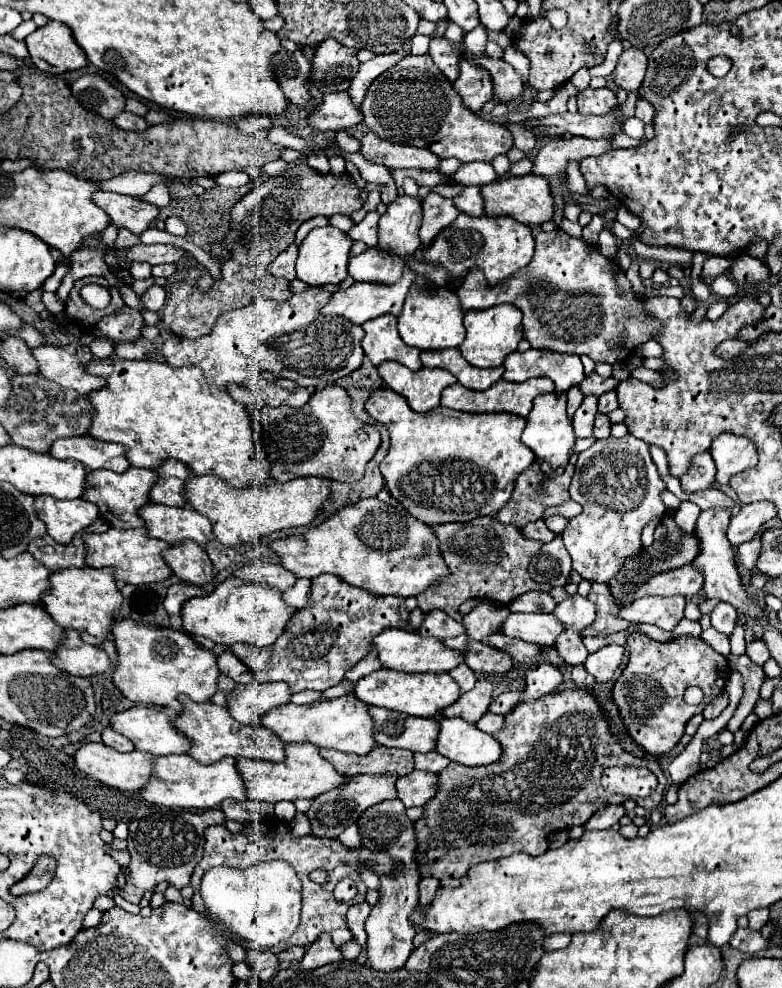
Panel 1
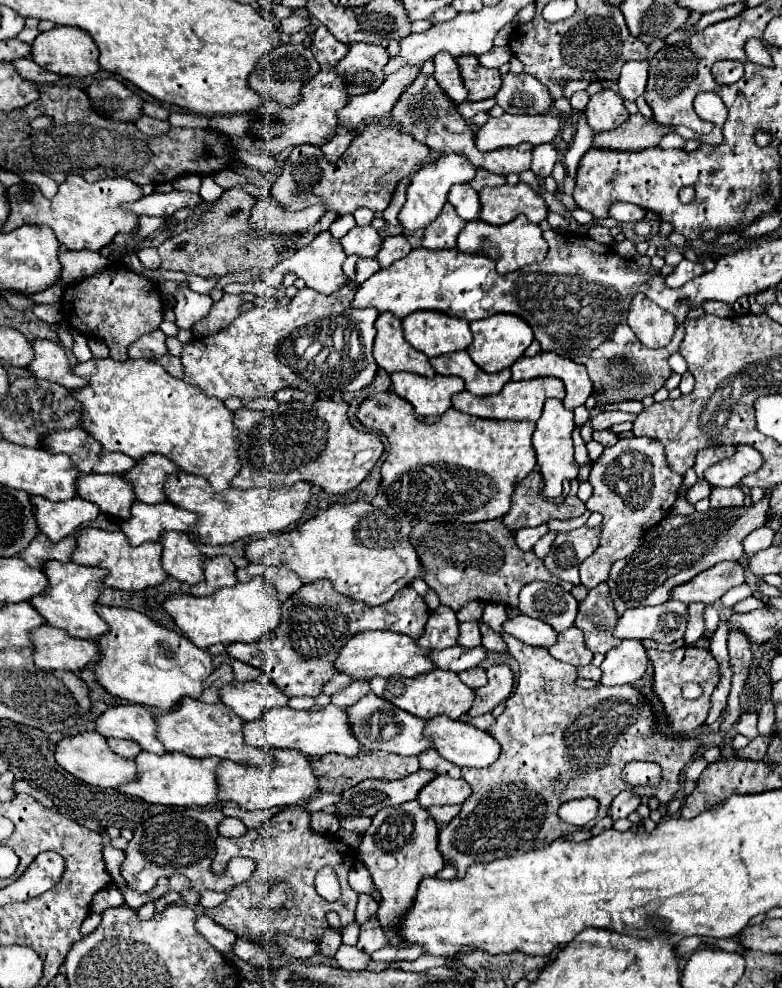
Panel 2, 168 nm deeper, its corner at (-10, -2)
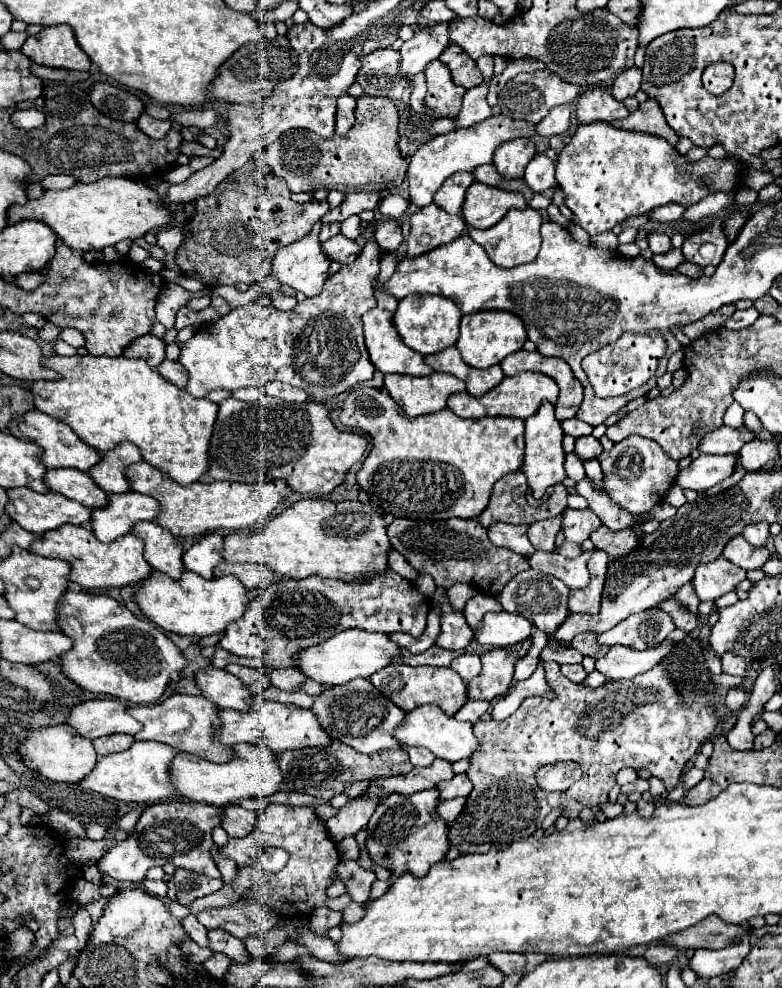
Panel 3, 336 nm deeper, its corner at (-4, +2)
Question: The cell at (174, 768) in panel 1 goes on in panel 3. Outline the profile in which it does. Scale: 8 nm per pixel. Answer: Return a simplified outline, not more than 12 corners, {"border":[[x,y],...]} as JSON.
{"border":[[158,742],[98,758],[78,786],[120,802],[176,796]]}

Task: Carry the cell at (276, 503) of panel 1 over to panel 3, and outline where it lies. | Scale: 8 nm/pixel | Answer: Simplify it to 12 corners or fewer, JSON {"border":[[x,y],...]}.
{"border":[[146,462],[124,470],[178,536],[256,526],[286,482],[174,484]]}

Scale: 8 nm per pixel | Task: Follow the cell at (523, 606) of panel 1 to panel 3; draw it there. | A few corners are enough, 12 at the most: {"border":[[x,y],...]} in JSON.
{"border":[[524,570],[496,600],[546,634],[568,612],[568,586]]}

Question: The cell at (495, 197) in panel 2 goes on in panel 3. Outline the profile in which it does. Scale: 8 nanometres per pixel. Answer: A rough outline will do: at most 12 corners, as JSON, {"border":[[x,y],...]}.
{"border":[[474,182],[462,206],[470,228],[494,226],[510,208],[520,192]]}

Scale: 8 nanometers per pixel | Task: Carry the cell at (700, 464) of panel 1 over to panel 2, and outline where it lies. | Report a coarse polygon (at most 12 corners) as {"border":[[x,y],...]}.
{"border":[[734,446],[700,450],[696,454],[696,470],[702,480],[708,466],[732,456]]}

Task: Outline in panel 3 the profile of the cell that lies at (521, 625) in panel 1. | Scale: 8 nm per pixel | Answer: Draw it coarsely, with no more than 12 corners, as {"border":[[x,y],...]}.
{"border":[[490,612],[472,632],[478,644],[504,648],[526,640],[532,622]]}

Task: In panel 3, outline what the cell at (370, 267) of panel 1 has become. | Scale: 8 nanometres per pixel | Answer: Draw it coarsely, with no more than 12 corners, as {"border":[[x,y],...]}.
{"border":[[378,220],[376,242],[382,250],[402,244],[396,220]]}

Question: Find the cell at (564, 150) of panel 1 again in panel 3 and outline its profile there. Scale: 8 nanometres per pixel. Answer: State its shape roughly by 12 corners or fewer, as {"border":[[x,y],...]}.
{"border":[[648,98],[616,128],[662,136],[670,146],[678,134],[666,126],[656,100]]}

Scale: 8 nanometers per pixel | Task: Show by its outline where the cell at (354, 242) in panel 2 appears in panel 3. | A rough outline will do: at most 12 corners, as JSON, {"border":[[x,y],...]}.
{"border":[[342,234],[326,240],[322,252],[338,264],[352,264],[358,244]]}

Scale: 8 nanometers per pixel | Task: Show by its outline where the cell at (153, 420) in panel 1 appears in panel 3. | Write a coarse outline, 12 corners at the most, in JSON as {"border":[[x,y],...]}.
{"border":[[42,358],[34,406],[178,484],[208,470],[218,406],[140,358]]}

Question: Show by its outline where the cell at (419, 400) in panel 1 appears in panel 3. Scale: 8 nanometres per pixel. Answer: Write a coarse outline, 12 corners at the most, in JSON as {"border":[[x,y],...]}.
{"border":[[442,372],[422,378],[386,374],[384,386],[412,418],[444,410],[466,390]]}

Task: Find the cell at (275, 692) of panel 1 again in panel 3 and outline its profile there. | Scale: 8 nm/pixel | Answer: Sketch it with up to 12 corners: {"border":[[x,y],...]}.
{"border":[[220,668],[194,674],[202,696],[218,708],[248,712],[246,686]]}

